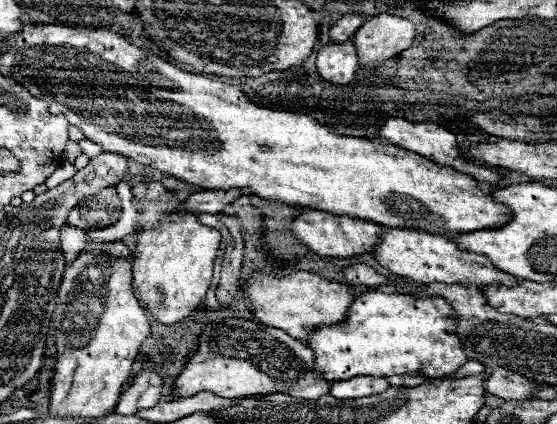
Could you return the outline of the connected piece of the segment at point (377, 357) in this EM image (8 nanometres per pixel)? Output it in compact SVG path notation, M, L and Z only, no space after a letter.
M368 290L348 306L348 314L334 326L318 326L304 342L314 352L314 372L328 382L354 376L422 374L444 378L468 358L456 336L454 312L444 298L412 296L392 290Z

